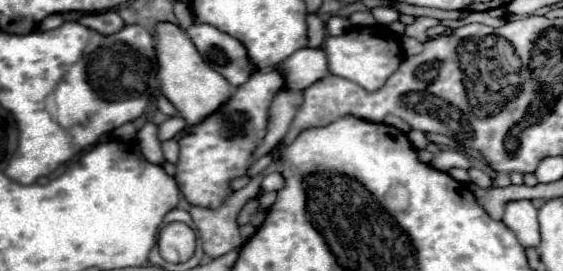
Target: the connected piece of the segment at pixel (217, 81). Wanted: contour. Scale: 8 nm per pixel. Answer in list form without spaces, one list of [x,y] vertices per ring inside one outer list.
[[[159,23],[157,25],[157,61],[159,61],[159,81],[163,95],[177,107],[179,115],[189,125],[199,125],[209,115],[219,111],[235,93],[235,87],[227,83],[225,77],[217,75],[199,55],[199,51],[193,47],[193,43],[187,39],[185,31],[171,23]]]

